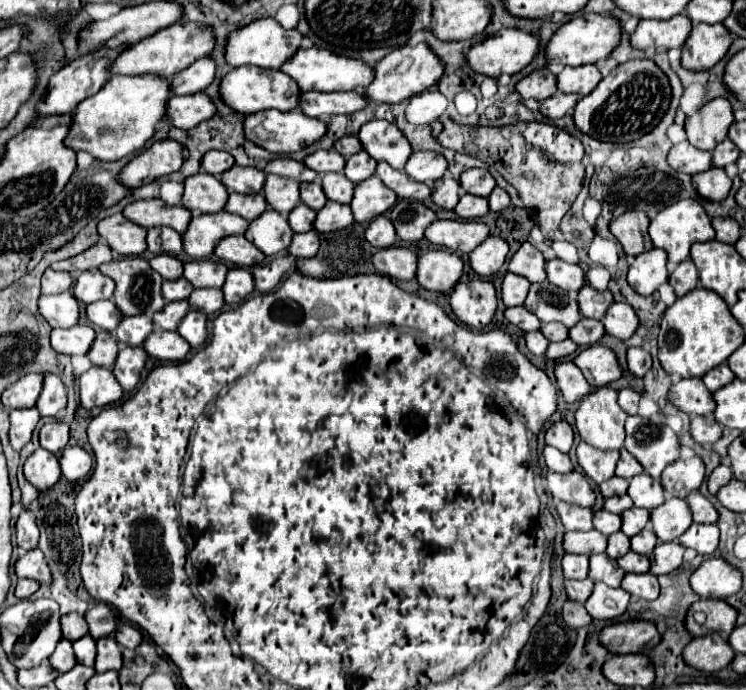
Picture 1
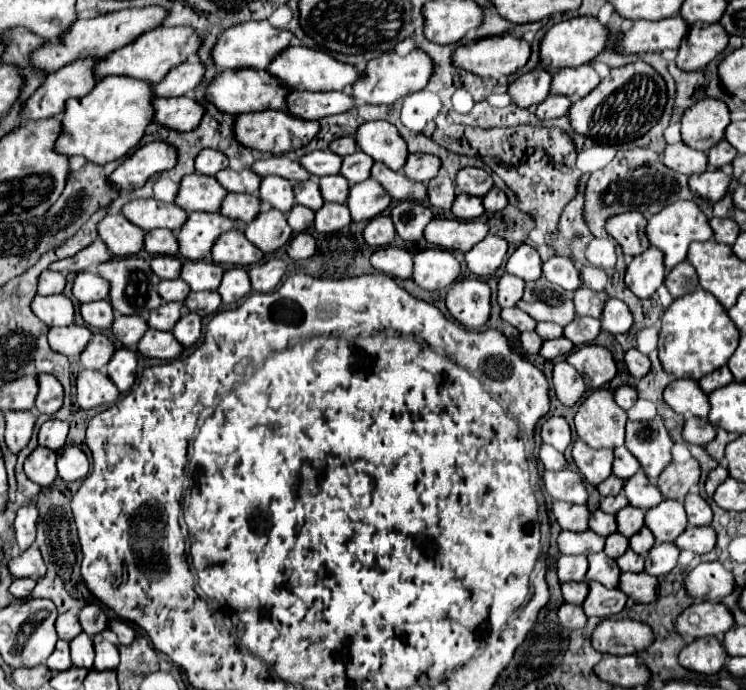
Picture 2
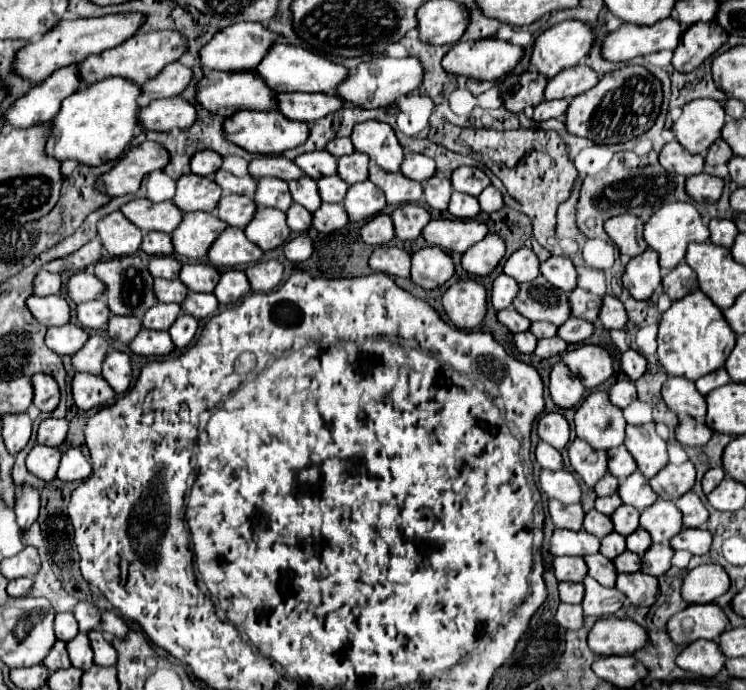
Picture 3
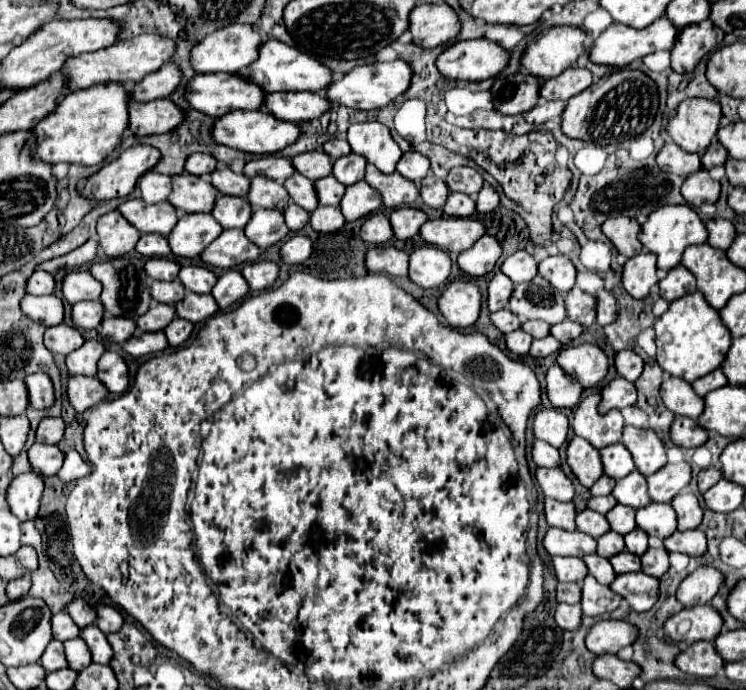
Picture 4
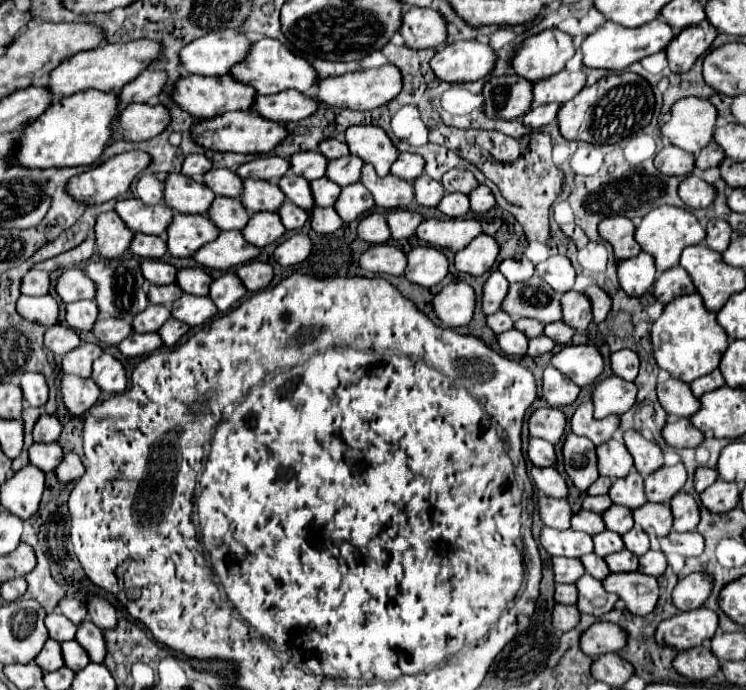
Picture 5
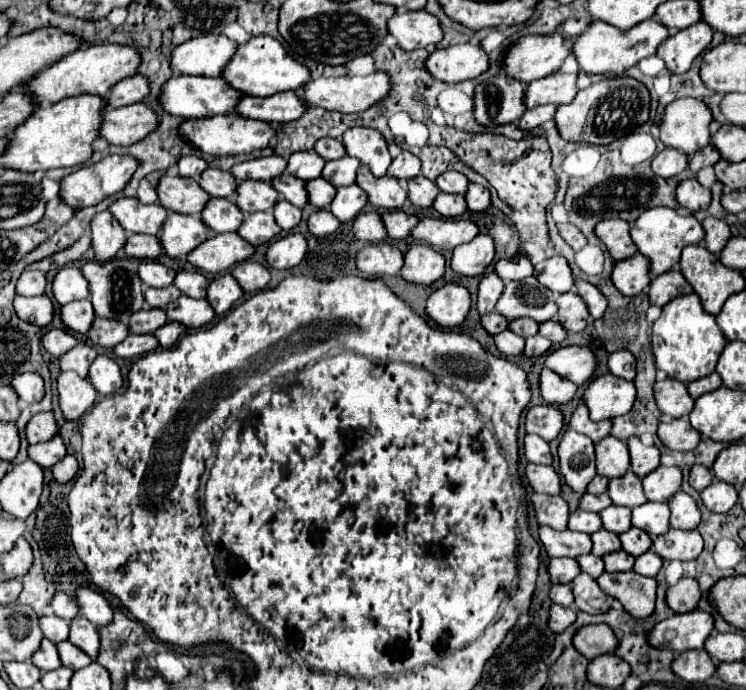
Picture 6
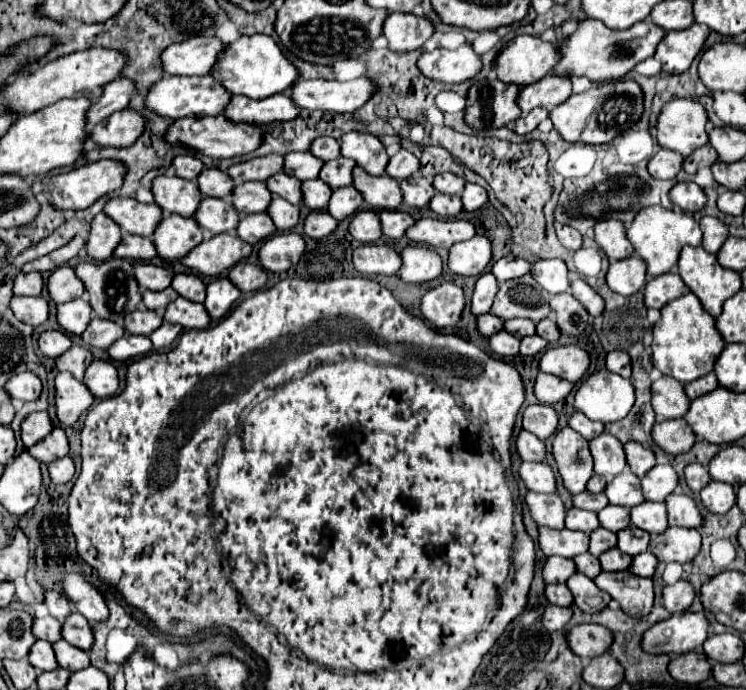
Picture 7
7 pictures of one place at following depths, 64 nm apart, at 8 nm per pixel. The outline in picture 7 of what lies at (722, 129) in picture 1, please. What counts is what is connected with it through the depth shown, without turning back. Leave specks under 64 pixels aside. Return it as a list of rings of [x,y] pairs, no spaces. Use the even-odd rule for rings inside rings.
[[[672,100],[664,104],[658,114],[656,140],[662,148],[688,156],[696,148],[708,144],[706,122],[706,110],[698,100]]]

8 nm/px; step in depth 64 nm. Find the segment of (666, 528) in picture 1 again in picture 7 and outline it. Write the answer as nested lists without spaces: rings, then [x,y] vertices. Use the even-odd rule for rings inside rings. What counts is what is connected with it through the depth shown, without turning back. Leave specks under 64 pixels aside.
[[[642,502],[630,510],[632,524],[646,530],[648,534],[658,534],[668,528],[664,502]]]

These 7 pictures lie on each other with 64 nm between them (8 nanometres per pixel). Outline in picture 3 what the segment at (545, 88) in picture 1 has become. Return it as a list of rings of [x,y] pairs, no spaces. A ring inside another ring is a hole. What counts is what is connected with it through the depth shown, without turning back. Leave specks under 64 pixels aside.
[[[526,70],[522,72],[520,76],[506,76],[502,82],[500,82],[500,98],[502,98],[502,104],[508,112],[524,112],[526,108],[534,108],[536,104],[542,102],[544,98],[544,88],[546,88],[548,80],[538,72],[538,70]]]

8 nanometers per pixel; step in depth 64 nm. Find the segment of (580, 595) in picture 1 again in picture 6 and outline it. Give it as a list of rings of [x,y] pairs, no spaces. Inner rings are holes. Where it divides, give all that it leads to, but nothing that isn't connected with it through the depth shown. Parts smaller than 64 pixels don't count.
[[[552,584],[550,586],[550,600],[554,604],[562,604],[562,606],[572,606],[574,604],[574,596],[570,592],[570,584]]]

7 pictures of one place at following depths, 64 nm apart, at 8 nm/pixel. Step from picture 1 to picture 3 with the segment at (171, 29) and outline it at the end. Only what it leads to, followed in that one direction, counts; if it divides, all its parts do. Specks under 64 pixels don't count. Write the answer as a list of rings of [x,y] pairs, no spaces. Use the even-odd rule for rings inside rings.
[[[146,32],[146,34],[134,34],[130,40],[122,42],[116,48],[104,50],[100,54],[88,56],[78,64],[78,78],[82,84],[90,86],[94,82],[100,82],[110,76],[126,78],[138,86],[142,86],[150,76],[156,76],[166,64],[176,62],[182,52],[186,52],[186,40],[178,32]]]

